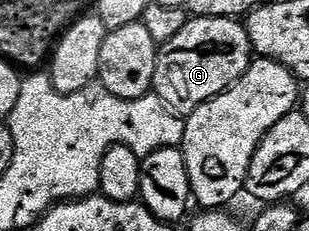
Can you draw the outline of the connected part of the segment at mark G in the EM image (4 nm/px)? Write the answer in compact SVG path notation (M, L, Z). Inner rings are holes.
M193 16L166 43L156 59L155 96L161 97L169 109L187 115L198 106L231 89L254 60L248 30L239 20L230 17Z

